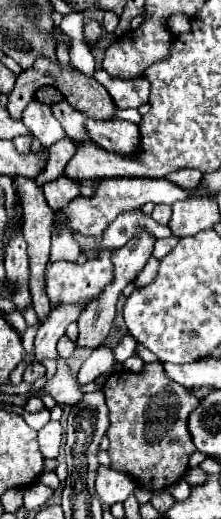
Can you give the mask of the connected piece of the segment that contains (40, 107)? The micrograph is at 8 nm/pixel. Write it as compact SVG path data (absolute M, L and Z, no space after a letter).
M32 100L22 112L22 122L46 148L66 136L60 122L56 122L50 104L44 102Z

